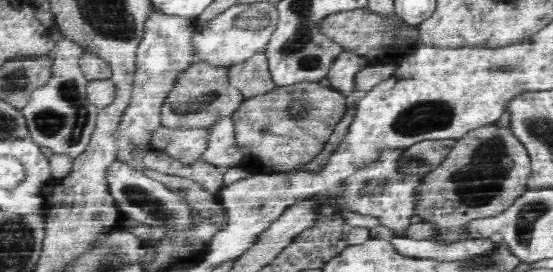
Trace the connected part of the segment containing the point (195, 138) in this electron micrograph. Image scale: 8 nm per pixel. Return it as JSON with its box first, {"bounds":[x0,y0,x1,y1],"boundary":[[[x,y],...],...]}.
{"bounds":[153,127,206,162],"boundary":[[[159,127],[153,133],[153,150],[165,150],[173,157],[189,162],[199,159],[200,153],[204,150],[204,139],[206,131],[203,129],[165,129]]]}

